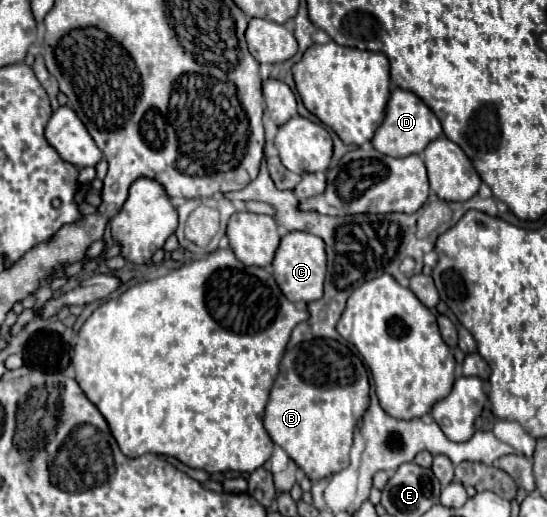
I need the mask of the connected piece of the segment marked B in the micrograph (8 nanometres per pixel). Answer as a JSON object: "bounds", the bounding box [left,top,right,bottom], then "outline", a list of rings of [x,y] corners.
{"bounds":[264,339,368,481],"outline":[[[334,339],[306,341],[286,351],[282,359],[266,405],[264,427],[310,481],[320,481],[348,467],[352,437],[368,409],[368,399],[368,373],[358,355]]]}

